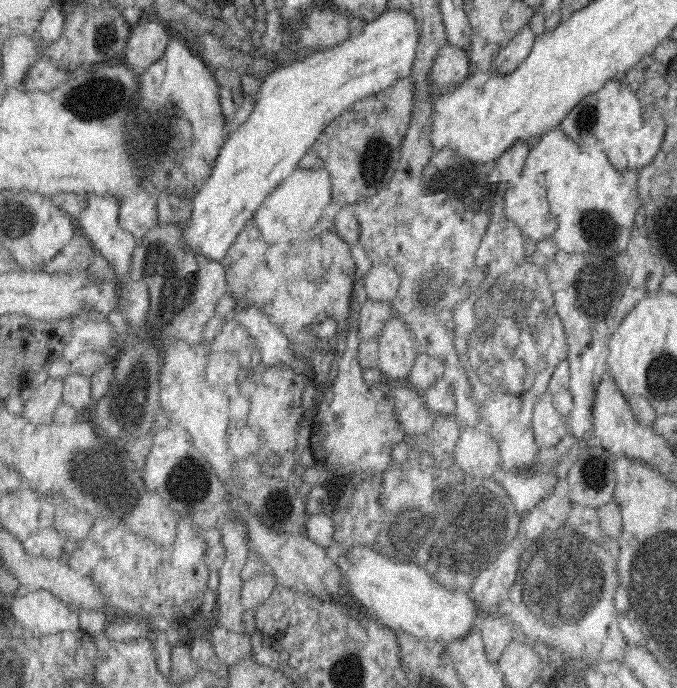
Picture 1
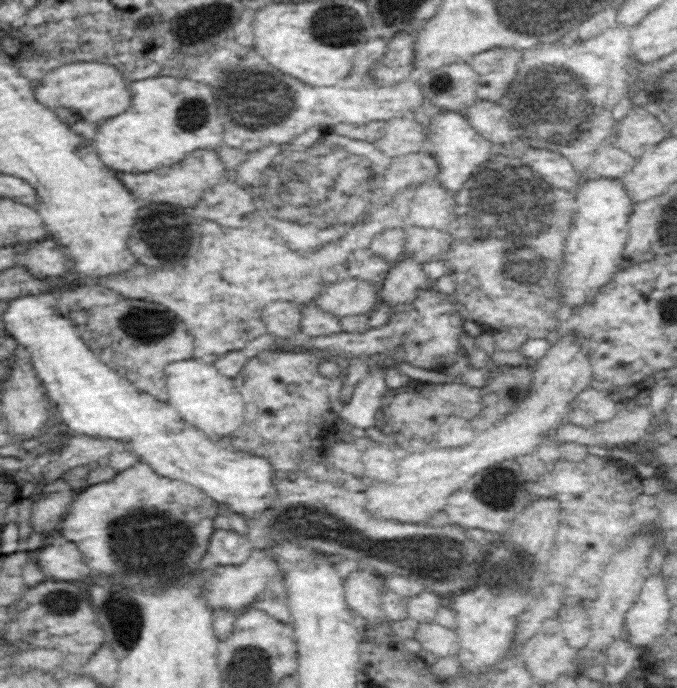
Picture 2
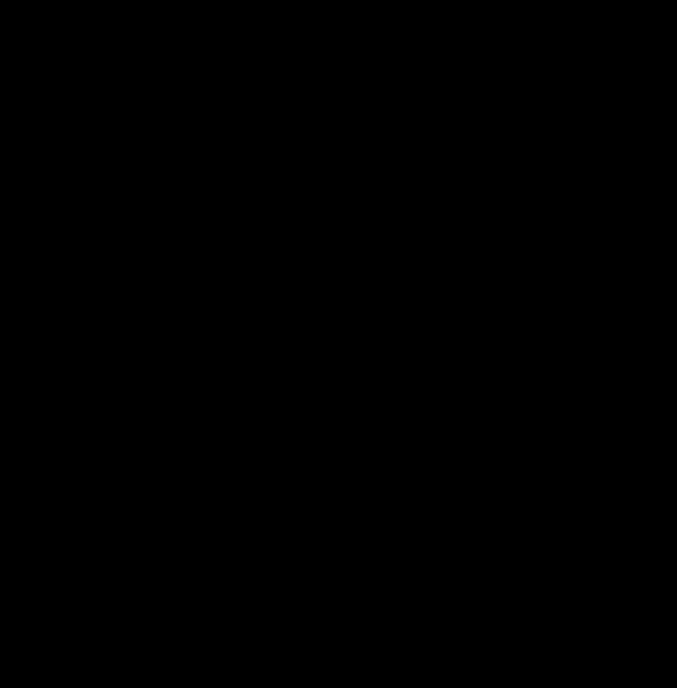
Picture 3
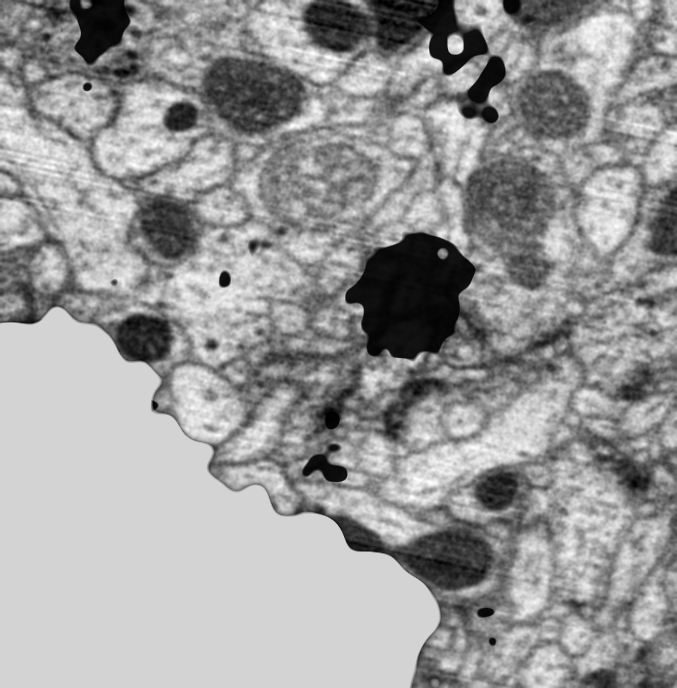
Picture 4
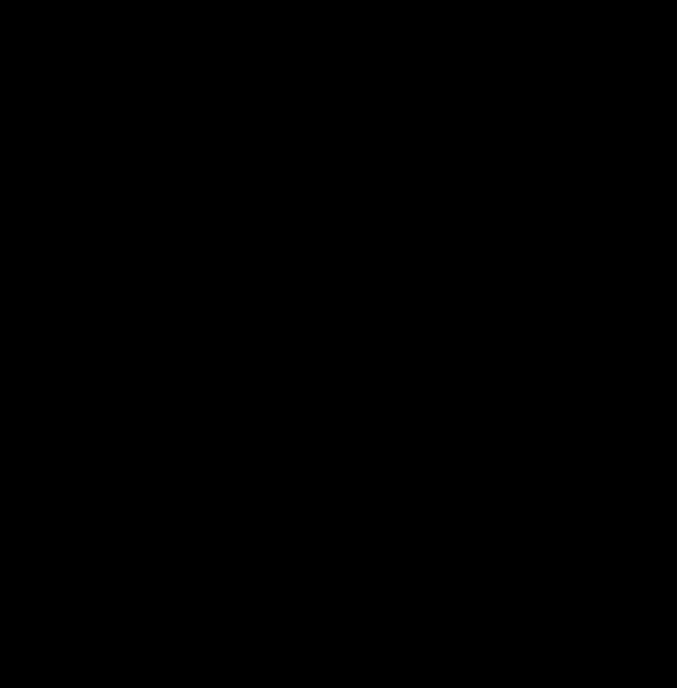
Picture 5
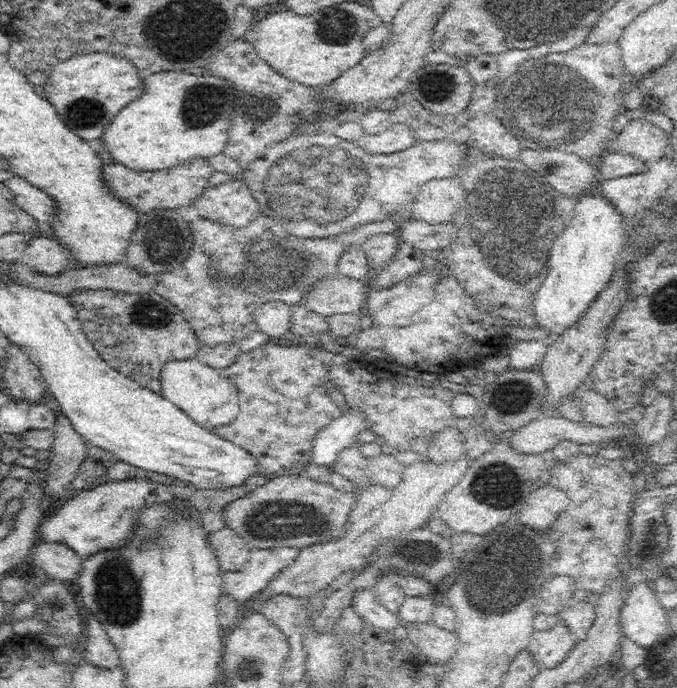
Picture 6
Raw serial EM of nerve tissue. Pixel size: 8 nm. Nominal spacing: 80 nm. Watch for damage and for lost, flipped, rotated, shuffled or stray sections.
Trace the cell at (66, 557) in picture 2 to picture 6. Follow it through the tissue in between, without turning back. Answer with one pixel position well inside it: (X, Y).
(56, 561)

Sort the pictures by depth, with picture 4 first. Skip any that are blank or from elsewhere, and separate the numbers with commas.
4, 2, 1, 6

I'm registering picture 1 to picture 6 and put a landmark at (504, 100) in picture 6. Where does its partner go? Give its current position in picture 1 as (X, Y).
(572, 534)

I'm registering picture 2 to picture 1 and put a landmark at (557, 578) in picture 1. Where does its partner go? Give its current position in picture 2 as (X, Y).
(549, 109)

